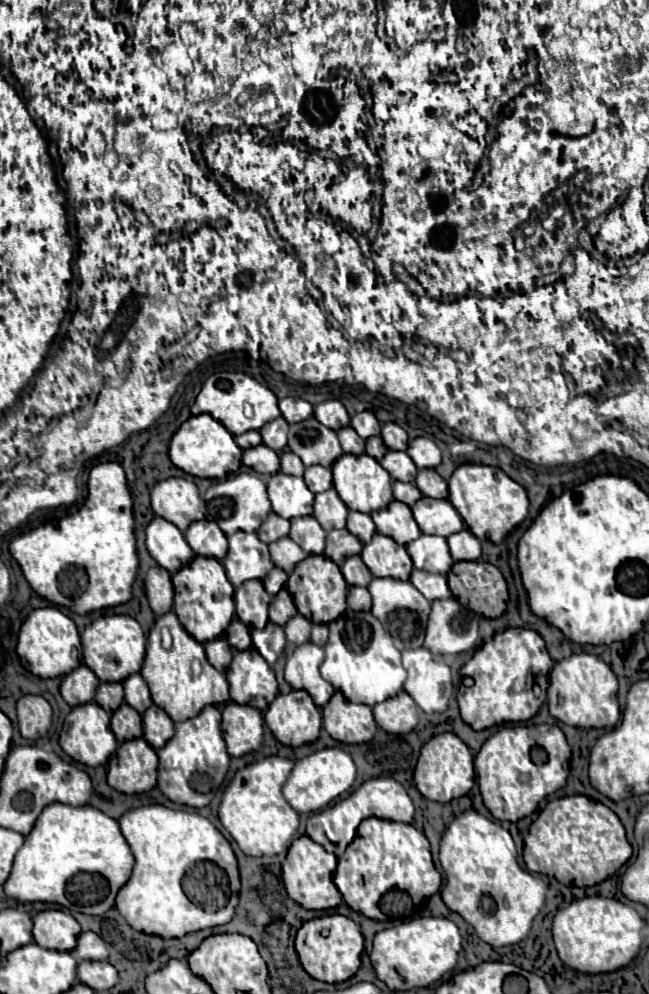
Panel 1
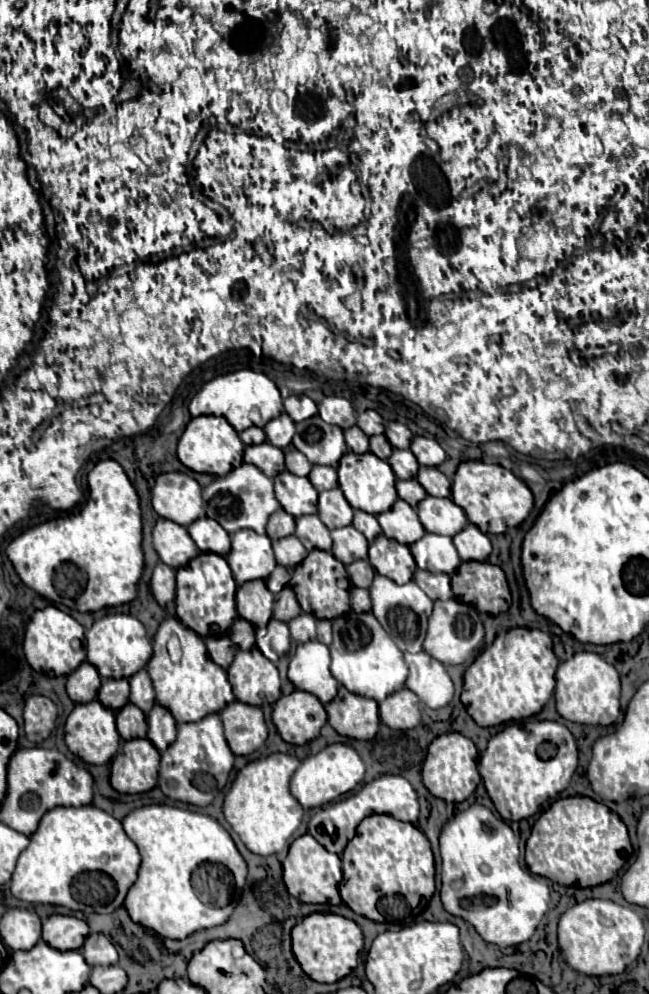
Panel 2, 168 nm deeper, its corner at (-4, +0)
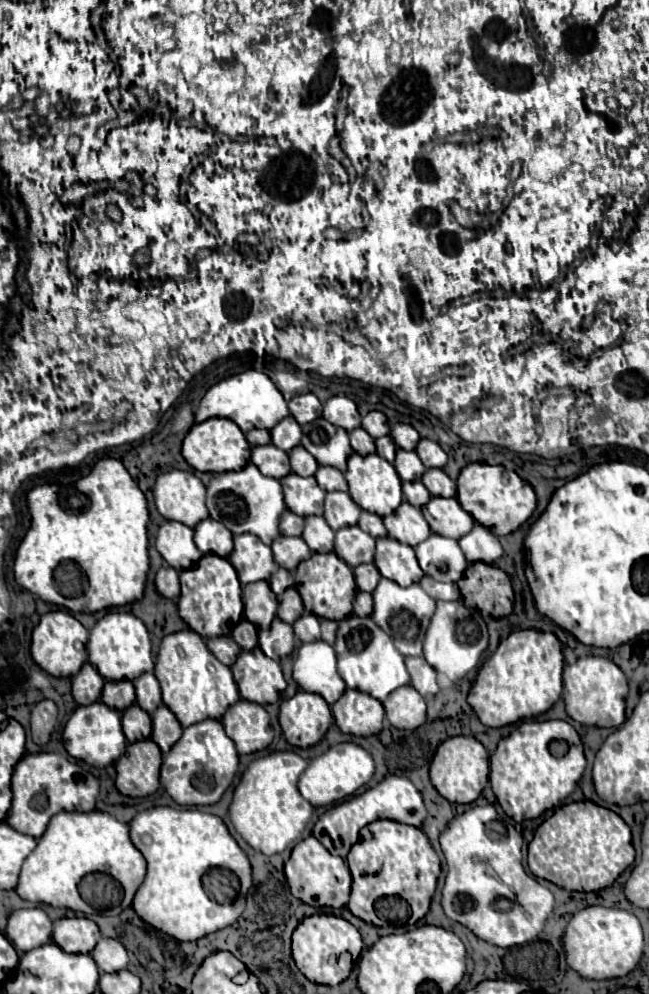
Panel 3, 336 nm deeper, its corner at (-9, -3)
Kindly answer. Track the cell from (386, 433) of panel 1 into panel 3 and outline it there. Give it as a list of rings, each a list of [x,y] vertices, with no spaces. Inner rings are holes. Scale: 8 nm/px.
[[[394,424],[390,436],[396,442],[396,446],[400,446],[402,450],[414,450],[420,440],[418,432],[410,424]]]

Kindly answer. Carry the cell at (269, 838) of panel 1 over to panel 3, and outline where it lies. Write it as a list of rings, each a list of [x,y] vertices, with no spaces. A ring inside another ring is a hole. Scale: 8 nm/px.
[[[272,752],[264,758],[250,762],[234,790],[230,804],[230,818],[236,832],[264,856],[282,852],[292,840],[300,838],[312,816],[312,804],[298,792],[298,776],[306,770],[308,762],[296,752]]]

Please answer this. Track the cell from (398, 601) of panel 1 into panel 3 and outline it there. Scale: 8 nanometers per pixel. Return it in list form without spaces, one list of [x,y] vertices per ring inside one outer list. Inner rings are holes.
[[[382,578],[380,584],[376,586],[376,590],[372,592],[374,598],[374,612],[372,612],[372,620],[388,634],[394,638],[396,648],[404,654],[404,656],[422,656],[422,640],[428,628],[428,622],[434,614],[434,600],[418,586],[412,584],[408,588],[398,586],[396,582]]]

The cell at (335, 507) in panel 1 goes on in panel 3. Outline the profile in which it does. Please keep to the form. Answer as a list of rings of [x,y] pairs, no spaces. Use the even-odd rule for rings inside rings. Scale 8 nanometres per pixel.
[[[328,492],[324,500],[324,520],[332,530],[340,530],[344,526],[354,526],[360,518],[362,508],[350,498],[348,492]]]

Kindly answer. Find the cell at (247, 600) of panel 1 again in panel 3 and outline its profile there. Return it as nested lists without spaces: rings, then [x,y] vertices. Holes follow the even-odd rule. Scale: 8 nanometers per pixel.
[[[252,582],[242,588],[242,602],[244,602],[244,616],[258,628],[270,628],[272,620],[276,618],[276,594],[272,594],[268,582]]]

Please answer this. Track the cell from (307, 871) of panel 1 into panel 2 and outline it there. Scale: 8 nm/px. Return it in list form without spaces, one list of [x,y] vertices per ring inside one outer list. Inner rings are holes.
[[[309,833],[297,837],[291,847],[289,855],[283,861],[283,879],[287,891],[297,897],[301,903],[311,905],[339,905],[339,879],[341,879],[341,859],[335,853],[329,853],[319,841],[315,841]]]

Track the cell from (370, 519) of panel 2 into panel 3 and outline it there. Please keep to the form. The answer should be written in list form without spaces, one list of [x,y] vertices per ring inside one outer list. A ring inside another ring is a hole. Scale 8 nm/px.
[[[362,512],[362,516],[360,516],[360,520],[358,520],[358,526],[364,530],[364,532],[368,532],[370,536],[374,536],[374,538],[380,538],[380,536],[386,536],[386,528],[384,528],[384,524],[382,524],[382,518],[378,516],[378,514],[372,514],[372,512]]]

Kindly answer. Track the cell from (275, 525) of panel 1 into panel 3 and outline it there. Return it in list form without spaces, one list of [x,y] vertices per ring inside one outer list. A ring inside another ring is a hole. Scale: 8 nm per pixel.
[[[284,510],[284,514],[280,516],[280,534],[284,536],[300,536],[304,530],[304,518],[290,512],[290,510]]]

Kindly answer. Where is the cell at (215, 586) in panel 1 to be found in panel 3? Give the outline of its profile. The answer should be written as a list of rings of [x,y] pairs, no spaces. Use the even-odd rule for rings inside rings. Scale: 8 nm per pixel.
[[[204,554],[196,566],[180,574],[180,584],[182,594],[178,600],[178,610],[182,620],[202,638],[230,636],[232,626],[242,620],[242,588],[240,580],[236,578],[236,570],[232,570],[232,564],[222,556]]]

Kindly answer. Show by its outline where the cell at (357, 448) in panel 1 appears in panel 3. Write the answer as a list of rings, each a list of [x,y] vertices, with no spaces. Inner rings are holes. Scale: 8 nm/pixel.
[[[356,428],[350,432],[350,442],[354,452],[366,456],[366,454],[374,454],[376,446],[374,446],[374,438],[364,430],[364,428]]]

